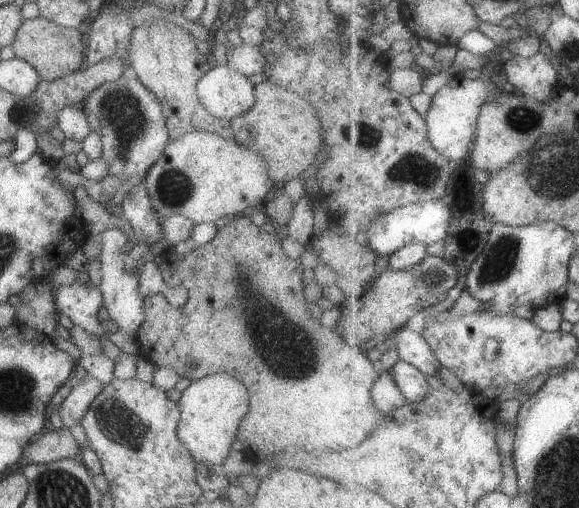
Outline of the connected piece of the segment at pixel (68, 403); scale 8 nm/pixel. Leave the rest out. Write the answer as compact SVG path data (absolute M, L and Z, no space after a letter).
M88 375L82 380L71 380L71 384L72 392L64 398L59 406L61 422L67 429L79 424L84 414L86 414L88 406L96 398L102 387L100 382L96 382L94 378L90 378Z

